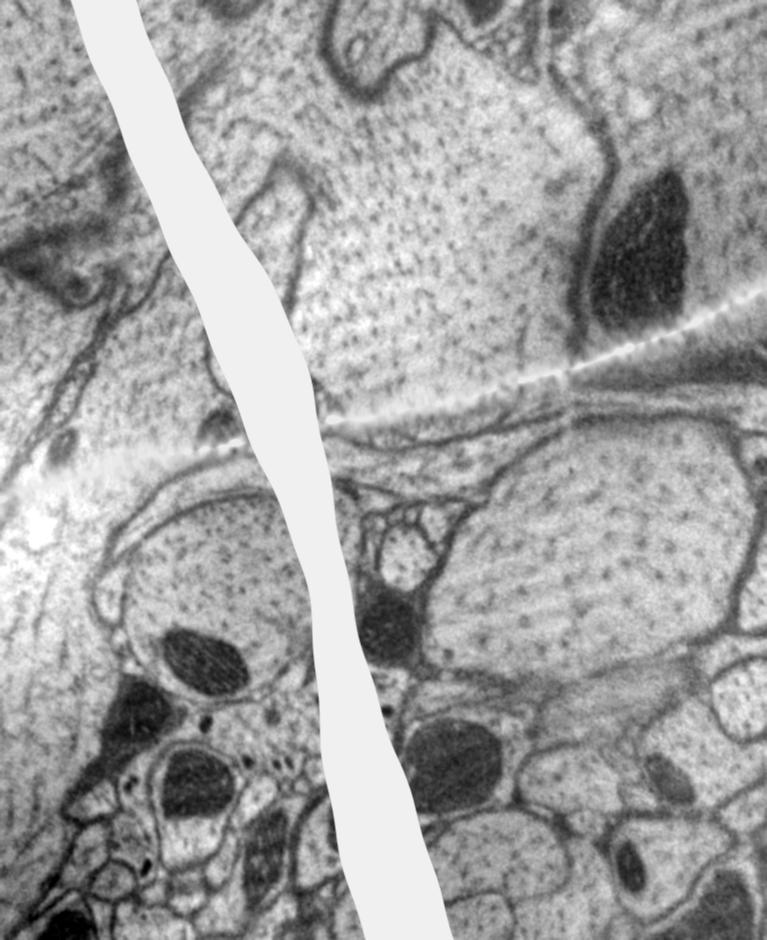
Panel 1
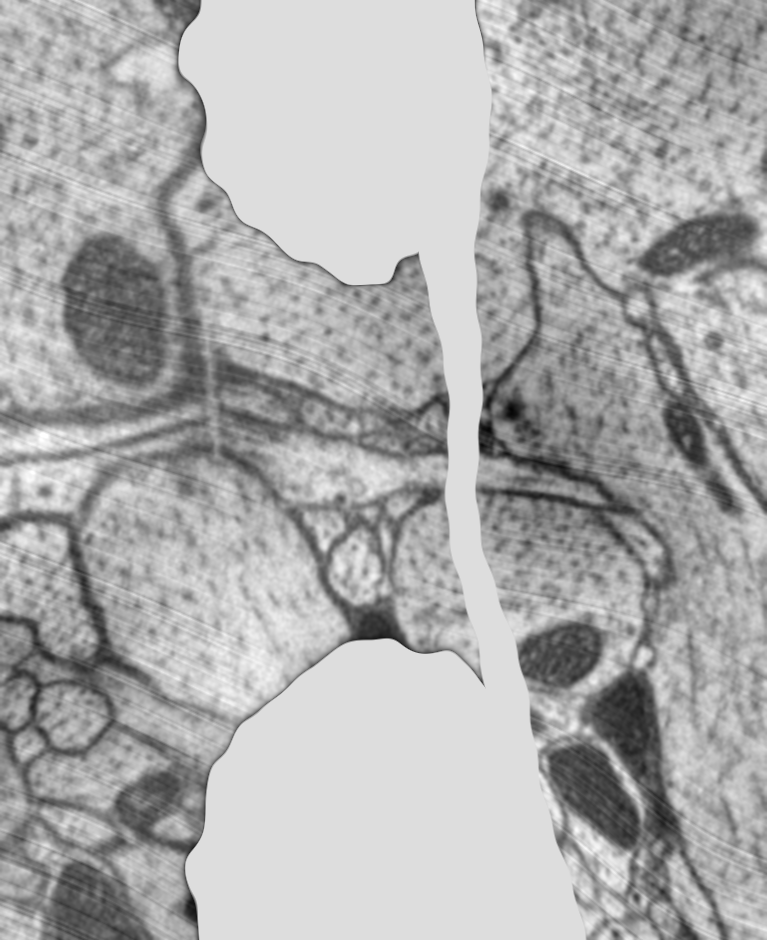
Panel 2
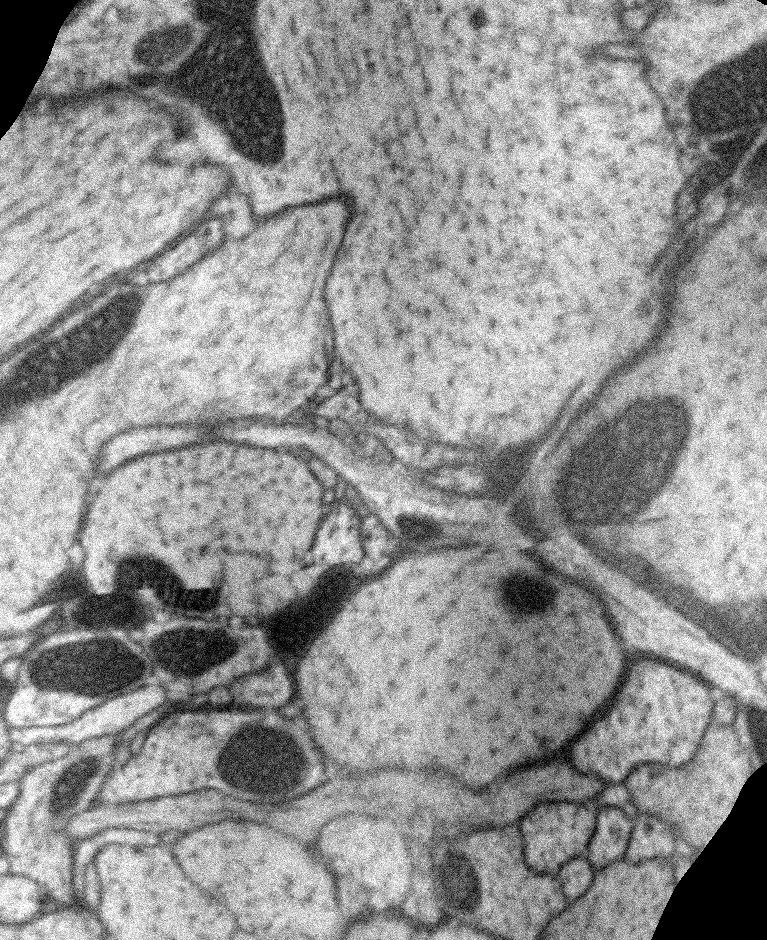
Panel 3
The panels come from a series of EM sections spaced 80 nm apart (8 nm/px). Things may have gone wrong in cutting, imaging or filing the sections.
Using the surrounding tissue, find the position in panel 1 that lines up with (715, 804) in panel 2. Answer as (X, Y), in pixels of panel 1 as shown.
(64, 759)

